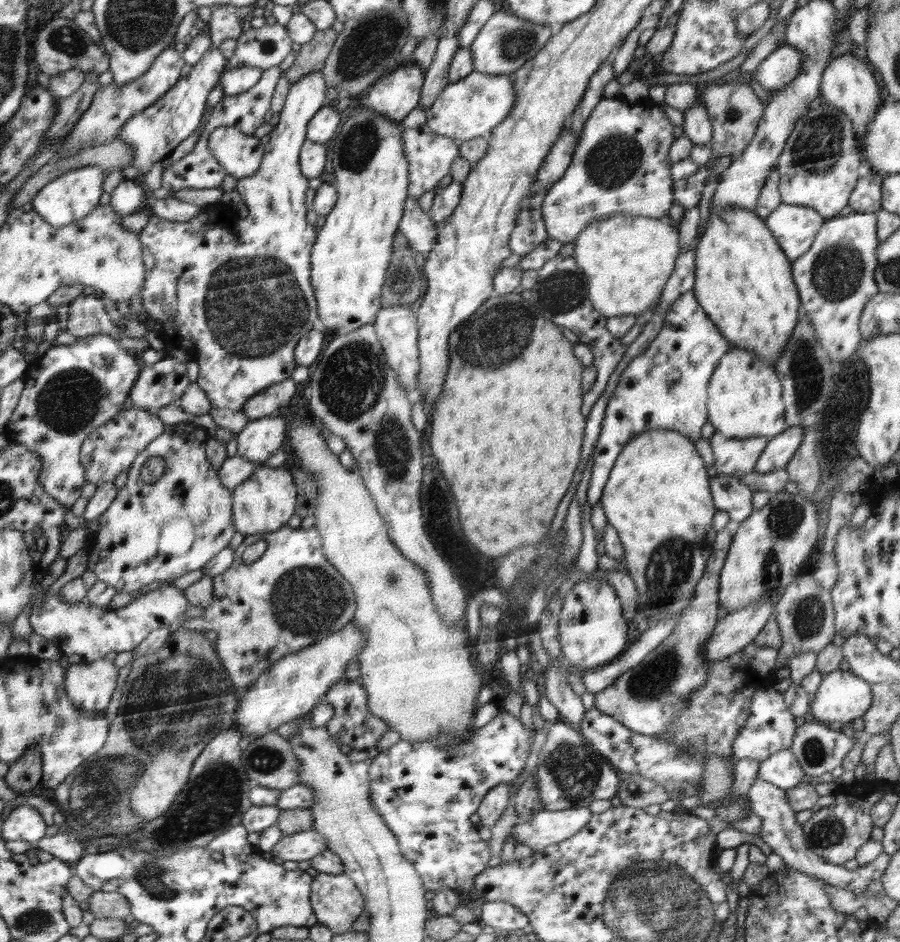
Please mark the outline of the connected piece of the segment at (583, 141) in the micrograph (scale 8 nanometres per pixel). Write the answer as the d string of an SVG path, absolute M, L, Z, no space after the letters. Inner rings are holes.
M603 98L599 104L592 110L590 118L586 120L584 124L583 136L579 139L576 149L576 160L571 160L569 167L564 172L564 178L559 181L555 186L547 190L544 195L544 200L541 204L541 213L543 216L544 224L546 225L547 233L550 239L559 240L560 243L574 243L577 236L584 231L587 226L595 221L604 220L614 215L632 215L635 217L650 217L660 219L672 206L672 169L671 162L669 161L668 154L670 154L670 148L674 144L674 136L672 136L672 123L668 121L666 112L658 108L658 106L652 106L652 108L644 108L640 106L640 103L634 103L634 106L630 106L630 102L626 102L626 99Z

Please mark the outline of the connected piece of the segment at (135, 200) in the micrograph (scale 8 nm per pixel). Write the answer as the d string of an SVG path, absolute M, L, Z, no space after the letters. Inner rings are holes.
M125 179L114 188L109 204L118 216L123 217L139 212L143 206L147 206L149 201L150 211L152 211L152 200L149 193L145 194L140 186L130 179Z

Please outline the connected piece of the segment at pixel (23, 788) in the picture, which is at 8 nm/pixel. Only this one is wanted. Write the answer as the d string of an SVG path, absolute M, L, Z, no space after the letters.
M31 748L16 763L9 765L5 783L17 794L31 793L43 782L42 765L44 762L39 748Z

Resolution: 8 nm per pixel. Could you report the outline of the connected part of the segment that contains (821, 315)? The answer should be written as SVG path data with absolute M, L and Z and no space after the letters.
M852 211L847 216L827 219L820 227L810 249L800 259L791 261L791 273L799 292L800 302L806 312L805 315L812 321L819 343L832 362L841 363L848 360L862 343L863 336L859 329L859 320L864 306L879 292L875 281L878 244L877 214Z

